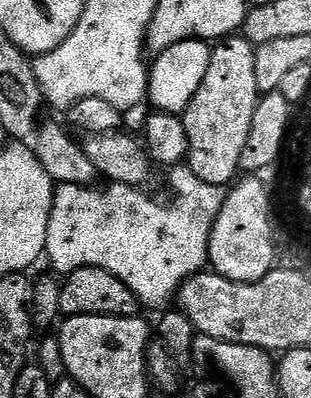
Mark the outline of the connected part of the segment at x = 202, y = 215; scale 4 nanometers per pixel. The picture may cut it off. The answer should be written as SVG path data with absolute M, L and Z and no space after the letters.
M186 164L175 167L169 174L172 174L168 178L172 185L172 199L169 202L159 202L144 194L148 192L143 189L117 182L105 185L105 190L96 190L95 185L57 185L52 196L50 224L44 245L47 261L52 261L53 268L57 270L53 271L57 275L67 276L78 268L102 268L118 276L118 280L122 280L122 284L134 292L141 307L167 307L167 302L177 297L180 285L208 266L208 237L226 193L225 187L198 180L198 176L194 176Z

